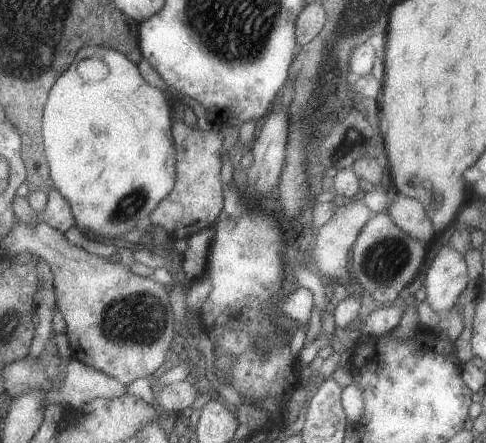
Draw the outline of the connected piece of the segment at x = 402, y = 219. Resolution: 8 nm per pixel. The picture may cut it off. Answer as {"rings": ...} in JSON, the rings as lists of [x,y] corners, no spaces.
{"rings":[[[394,193],[387,213],[402,231],[406,231],[424,244],[434,237],[436,231],[420,200]]]}

